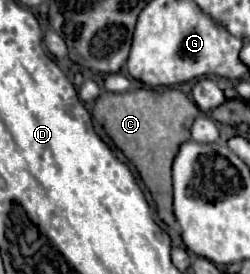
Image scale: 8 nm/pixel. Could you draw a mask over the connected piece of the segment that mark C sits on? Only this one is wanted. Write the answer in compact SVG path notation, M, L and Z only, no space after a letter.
M138 88L124 94L102 92L92 108L92 116L102 122L102 128L116 148L120 148L122 154L136 166L142 182L156 202L160 220L166 226L172 226L176 222L172 212L172 160L182 140L190 138L190 124L198 116L198 108L180 90L168 88L160 92Z

